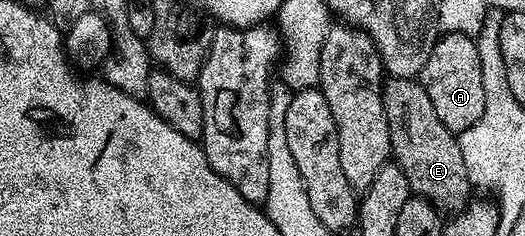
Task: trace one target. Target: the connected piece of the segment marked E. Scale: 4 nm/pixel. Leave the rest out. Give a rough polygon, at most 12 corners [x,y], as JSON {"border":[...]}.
{"border":[[389,78],[392,161],[410,191],[453,216],[467,164],[420,81]]}

